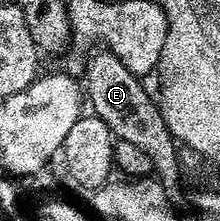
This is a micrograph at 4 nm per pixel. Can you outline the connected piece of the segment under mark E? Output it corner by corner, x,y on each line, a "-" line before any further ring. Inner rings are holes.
97,48
97,53
88,61
84,69
83,84
86,86
86,101
91,112
99,116
109,125
116,141
134,143
134,147
150,155
152,173
165,189
175,191
180,185
181,156
178,154
178,143
166,127
166,119
162,115
159,104
144,90
145,82
135,77
109,49

